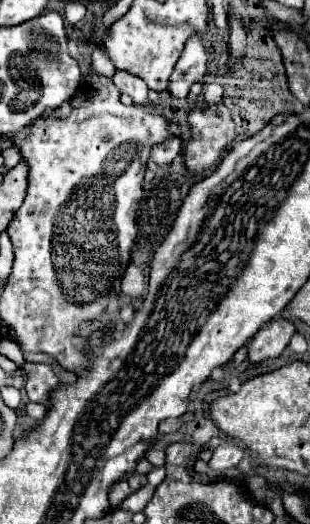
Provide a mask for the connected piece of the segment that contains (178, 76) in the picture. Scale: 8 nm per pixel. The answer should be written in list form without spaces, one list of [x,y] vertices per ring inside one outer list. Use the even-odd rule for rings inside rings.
[[[191,35],[185,41],[185,49],[181,53],[181,59],[177,61],[171,77],[169,77],[169,93],[171,97],[181,97],[189,93],[189,87],[203,79],[207,73],[207,49],[201,41],[201,35]]]

